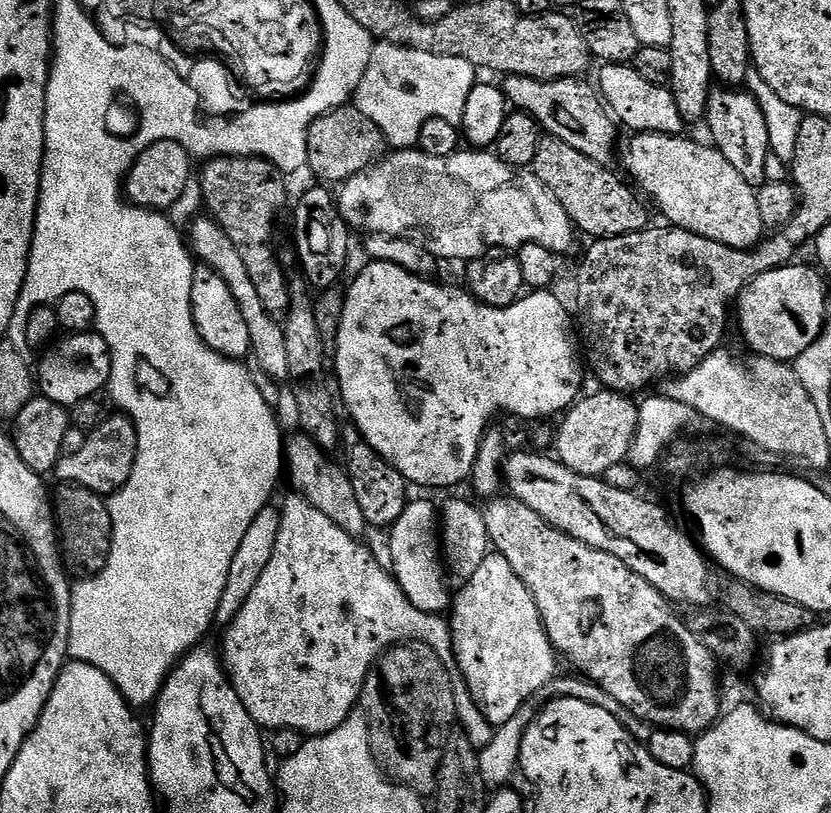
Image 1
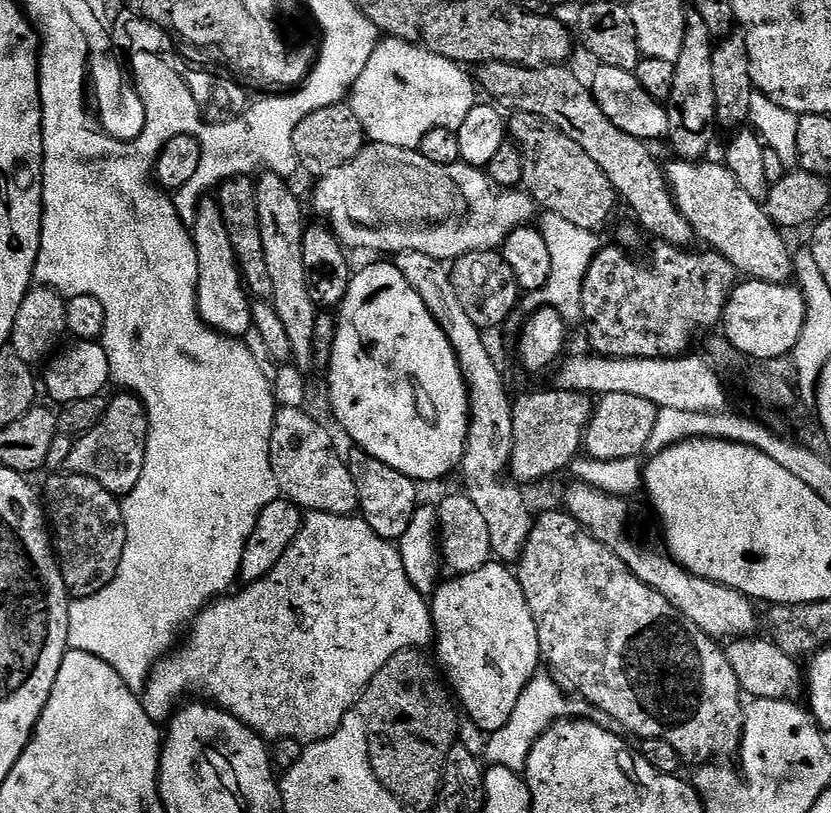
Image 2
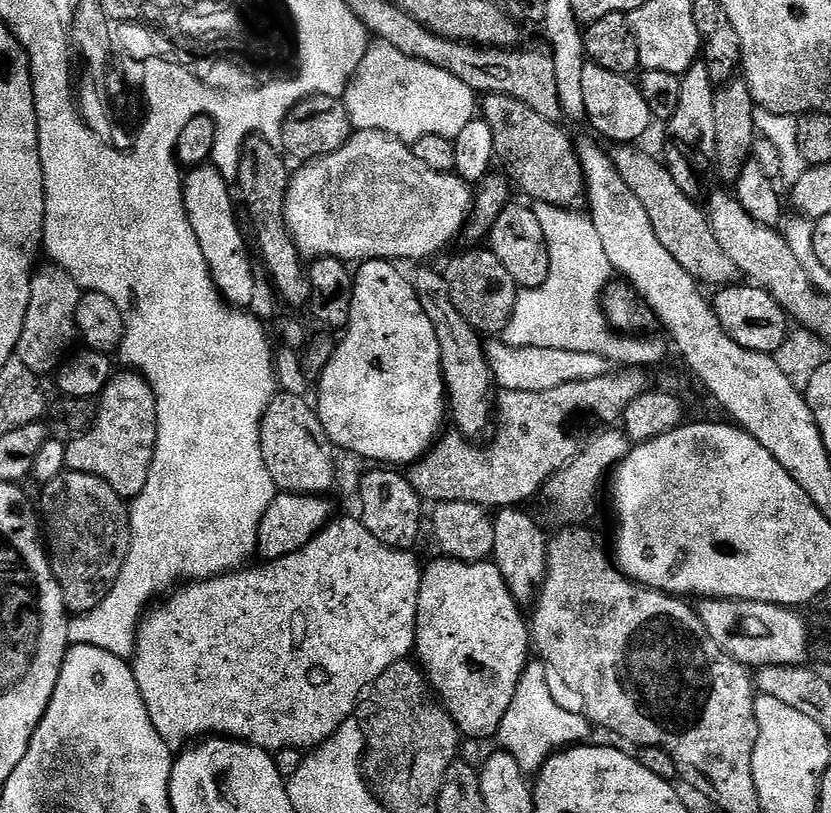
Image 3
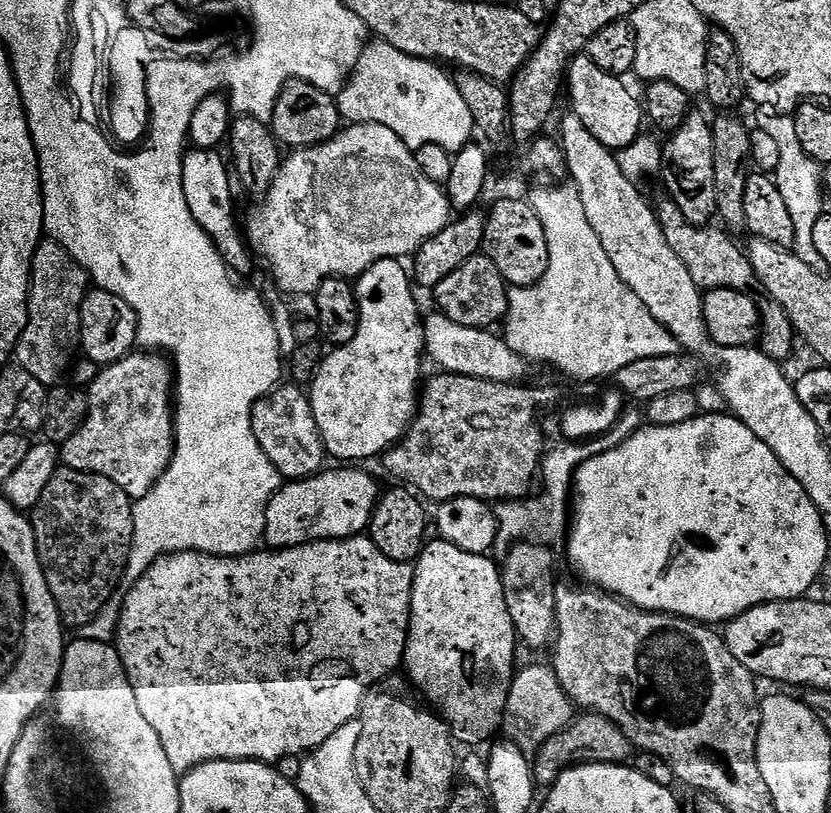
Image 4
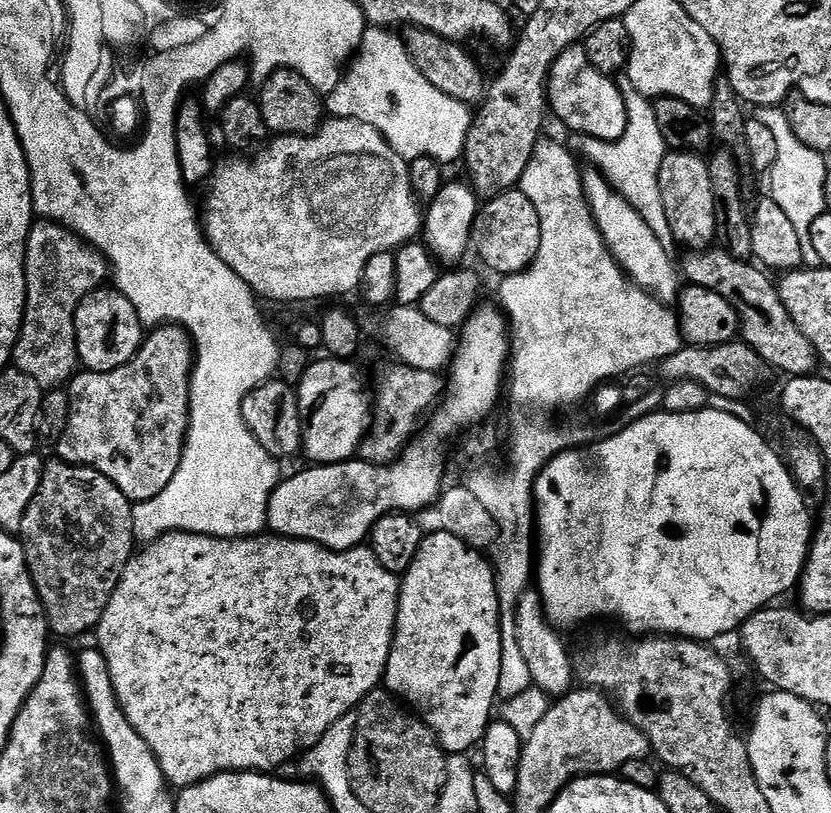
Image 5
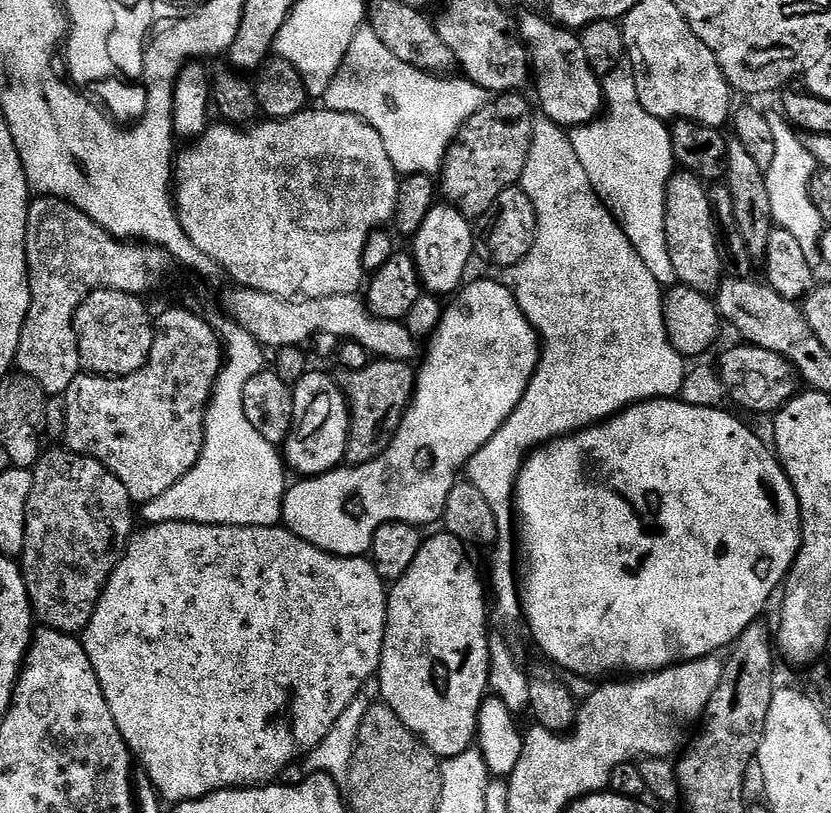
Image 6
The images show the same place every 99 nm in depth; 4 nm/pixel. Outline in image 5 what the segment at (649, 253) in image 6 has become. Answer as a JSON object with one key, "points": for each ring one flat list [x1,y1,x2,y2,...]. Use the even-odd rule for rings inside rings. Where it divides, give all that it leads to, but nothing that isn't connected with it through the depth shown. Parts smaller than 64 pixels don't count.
{"points":[[625,83,622,88,624,101,628,110,628,129,622,138,617,140,585,139,584,152,593,169,599,170,612,184,617,192,642,214,642,218,658,234,662,246,671,249,674,241,670,222,666,218,666,202,662,202,662,186,660,185,660,171,664,157,670,151,670,145,664,141,665,129,658,122,653,101,644,96,633,84]]}

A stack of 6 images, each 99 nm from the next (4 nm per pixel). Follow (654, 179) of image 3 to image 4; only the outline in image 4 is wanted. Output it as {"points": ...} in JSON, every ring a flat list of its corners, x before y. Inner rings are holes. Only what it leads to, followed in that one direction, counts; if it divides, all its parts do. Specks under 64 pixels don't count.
{"points":[[661,198,660,201,655,201,654,207,658,222,662,226,662,234,666,234,666,242,670,242,670,250,674,250,674,254,678,254,678,258,682,258,682,266,686,266,686,270,690,270,690,278,694,278,694,282,700,289,729,288,755,299,760,311,758,347,770,359,784,362,784,359,792,352,794,329,786,310,782,310,782,306,778,306,776,299,762,290,758,274,748,261,747,251,741,245,739,248,732,241,735,239,723,227,697,226,686,222,686,218,682,218,682,210,678,210,678,206,673,200]]}

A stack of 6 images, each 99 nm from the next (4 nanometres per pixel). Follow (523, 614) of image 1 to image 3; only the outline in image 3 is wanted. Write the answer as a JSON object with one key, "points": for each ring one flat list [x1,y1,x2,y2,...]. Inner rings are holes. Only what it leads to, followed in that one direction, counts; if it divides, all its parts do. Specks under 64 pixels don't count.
{"points":[[439,559,429,568,427,565,420,578,414,652,417,657,420,655,419,667,461,733,476,740,492,738,510,709,519,679,530,661,530,624,525,613,524,616,520,613,521,605,510,594,495,563,468,564,464,560]]}

